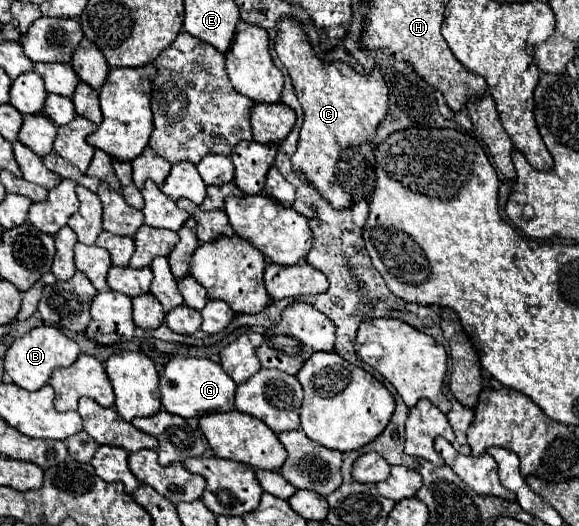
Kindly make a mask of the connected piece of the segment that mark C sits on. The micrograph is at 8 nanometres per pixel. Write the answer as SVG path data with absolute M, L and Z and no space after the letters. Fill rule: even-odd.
M280 17L280 23L276 27L276 41L274 49L288 69L288 75L292 79L296 97L304 109L304 123L300 131L298 149L292 157L292 163L304 177L312 181L312 185L324 195L324 199L334 205L336 209L346 209L354 203L354 197L370 197L374 191L374 151L372 141L376 133L376 125L386 117L388 111L388 87L384 83L384 77L378 69L374 73L358 73L352 67L348 67L342 61L320 61L312 45L308 41L308 35L304 27L292 19L292 17Z

